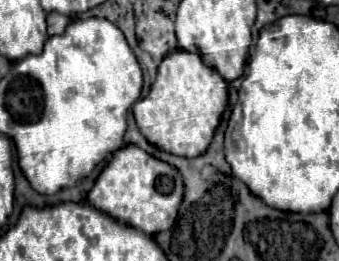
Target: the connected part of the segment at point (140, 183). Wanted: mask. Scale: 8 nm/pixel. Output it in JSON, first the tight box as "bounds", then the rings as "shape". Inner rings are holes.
{"bounds":[88,144,182,236],"shape":[[[130,144],[112,154],[112,160],[100,172],[94,188],[90,190],[88,202],[96,210],[110,214],[110,218],[154,236],[168,230],[178,216],[178,206],[182,202],[182,176],[174,166]]]}

